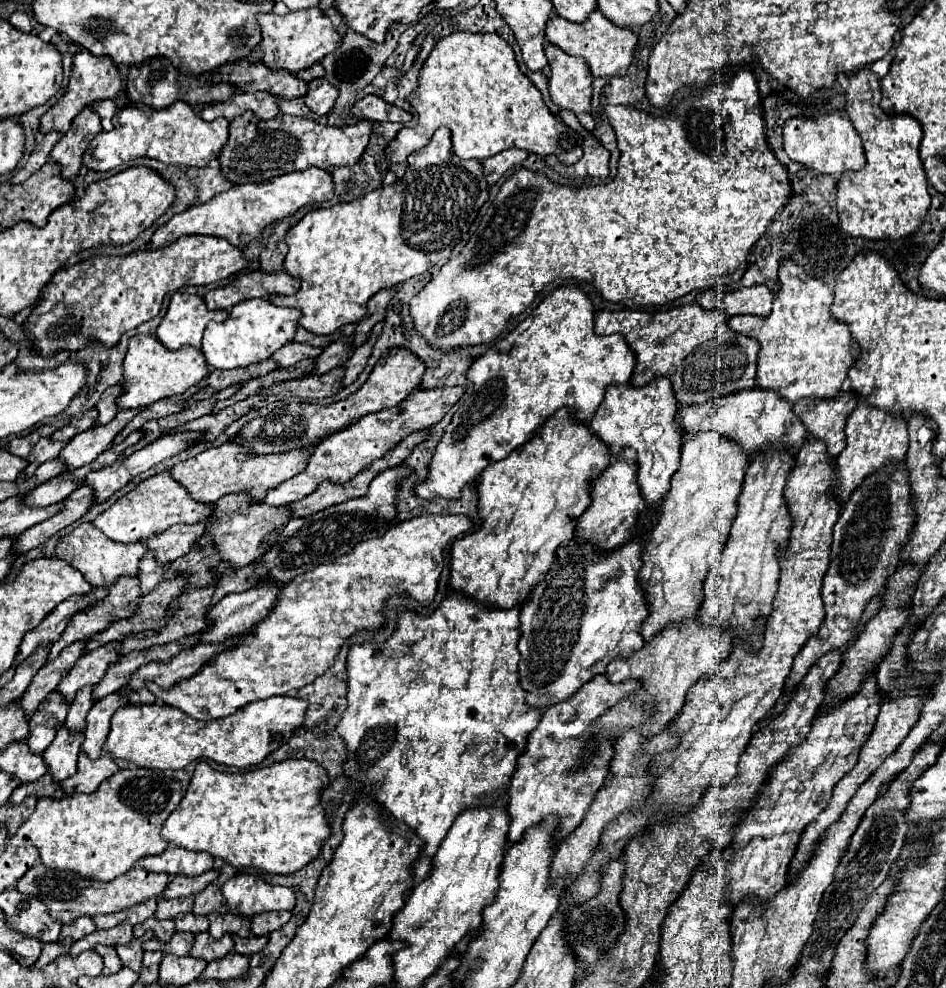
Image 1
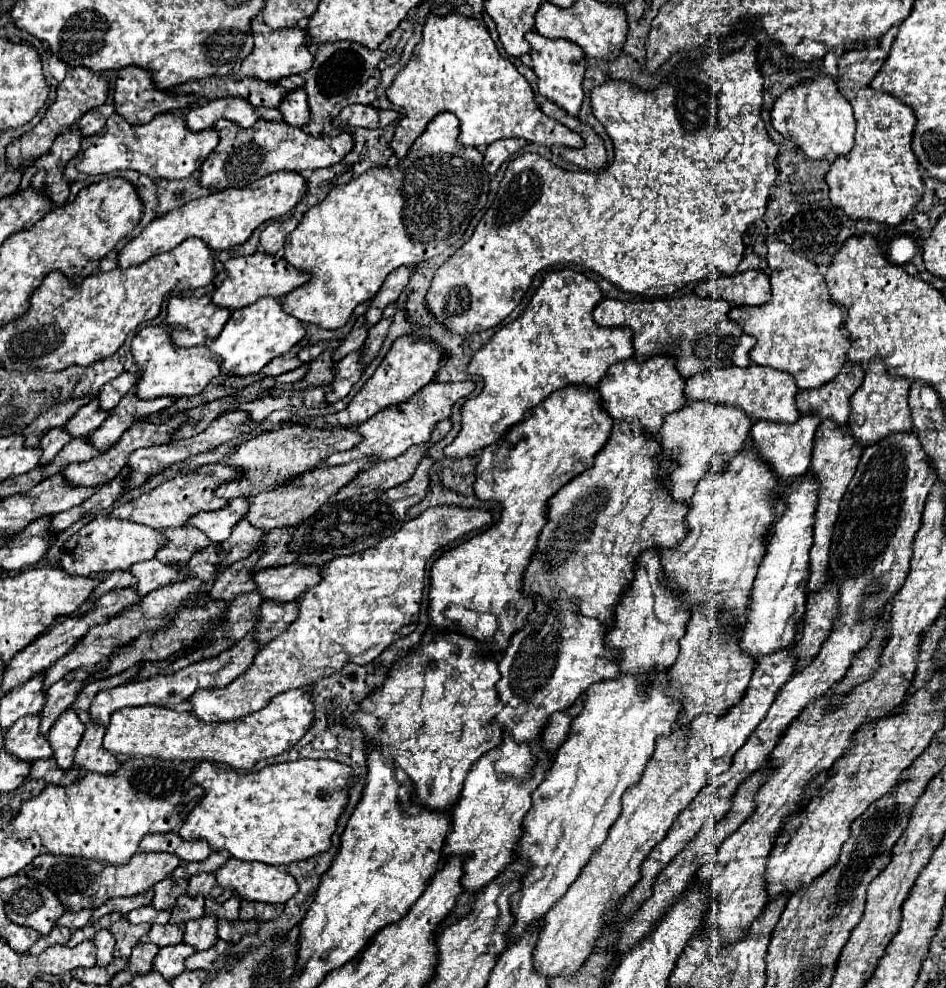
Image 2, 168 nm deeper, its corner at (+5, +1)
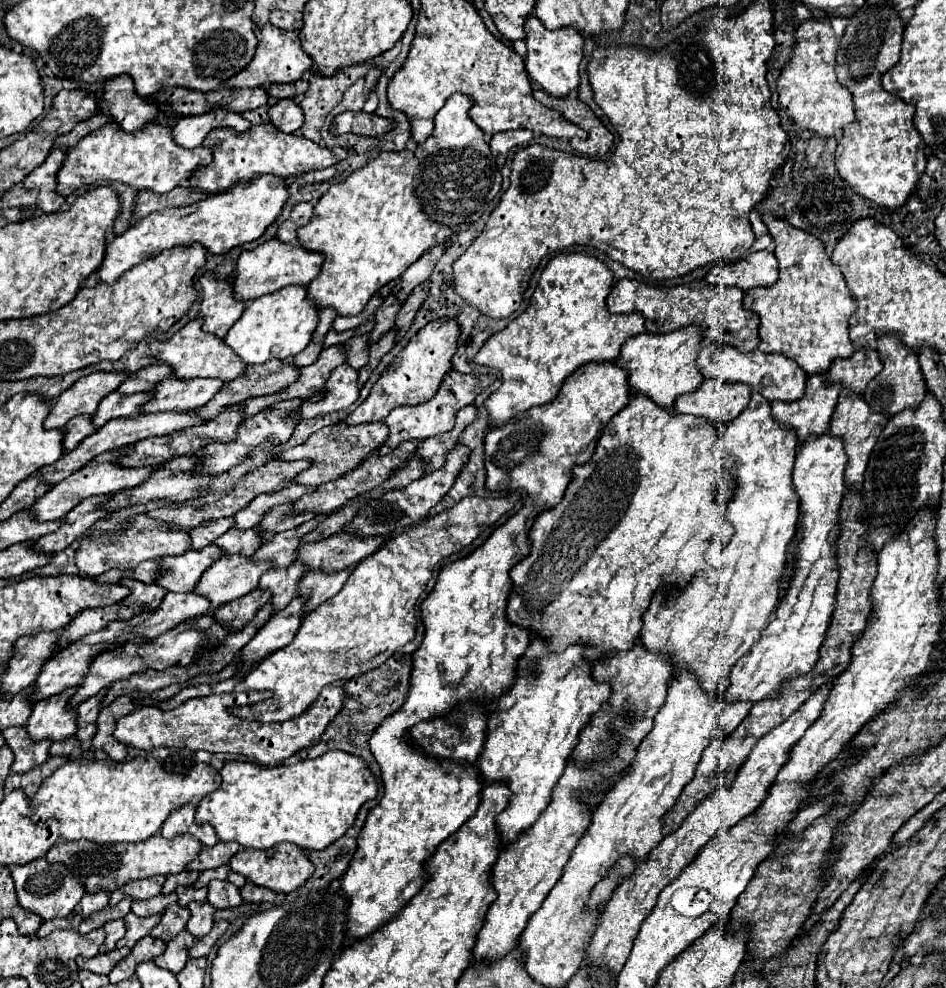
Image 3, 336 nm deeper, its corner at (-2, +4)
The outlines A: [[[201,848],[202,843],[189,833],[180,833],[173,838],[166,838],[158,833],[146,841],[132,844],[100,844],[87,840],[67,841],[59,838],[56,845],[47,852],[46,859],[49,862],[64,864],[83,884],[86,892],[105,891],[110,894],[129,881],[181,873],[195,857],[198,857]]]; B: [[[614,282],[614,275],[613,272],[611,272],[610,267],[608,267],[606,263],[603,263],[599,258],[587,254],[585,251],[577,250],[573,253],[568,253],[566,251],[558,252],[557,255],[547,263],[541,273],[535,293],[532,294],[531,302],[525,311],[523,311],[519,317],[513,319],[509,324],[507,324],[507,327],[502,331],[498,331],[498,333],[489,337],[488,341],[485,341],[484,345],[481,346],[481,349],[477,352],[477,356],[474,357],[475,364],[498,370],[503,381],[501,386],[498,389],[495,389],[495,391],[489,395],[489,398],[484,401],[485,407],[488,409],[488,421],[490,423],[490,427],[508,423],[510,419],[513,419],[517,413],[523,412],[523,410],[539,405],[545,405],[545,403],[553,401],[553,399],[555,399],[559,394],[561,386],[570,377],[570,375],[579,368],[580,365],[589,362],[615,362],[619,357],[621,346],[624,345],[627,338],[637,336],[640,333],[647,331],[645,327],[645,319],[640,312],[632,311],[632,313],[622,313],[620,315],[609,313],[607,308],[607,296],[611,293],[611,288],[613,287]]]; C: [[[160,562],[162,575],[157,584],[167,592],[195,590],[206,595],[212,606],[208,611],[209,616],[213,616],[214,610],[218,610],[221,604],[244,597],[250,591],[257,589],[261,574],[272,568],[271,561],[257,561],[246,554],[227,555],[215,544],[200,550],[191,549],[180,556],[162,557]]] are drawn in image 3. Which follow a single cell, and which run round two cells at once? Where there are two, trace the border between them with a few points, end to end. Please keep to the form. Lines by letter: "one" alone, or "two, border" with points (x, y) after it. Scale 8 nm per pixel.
A: one
B: one
C: two, border (223, 553), (200, 577), (195, 589)

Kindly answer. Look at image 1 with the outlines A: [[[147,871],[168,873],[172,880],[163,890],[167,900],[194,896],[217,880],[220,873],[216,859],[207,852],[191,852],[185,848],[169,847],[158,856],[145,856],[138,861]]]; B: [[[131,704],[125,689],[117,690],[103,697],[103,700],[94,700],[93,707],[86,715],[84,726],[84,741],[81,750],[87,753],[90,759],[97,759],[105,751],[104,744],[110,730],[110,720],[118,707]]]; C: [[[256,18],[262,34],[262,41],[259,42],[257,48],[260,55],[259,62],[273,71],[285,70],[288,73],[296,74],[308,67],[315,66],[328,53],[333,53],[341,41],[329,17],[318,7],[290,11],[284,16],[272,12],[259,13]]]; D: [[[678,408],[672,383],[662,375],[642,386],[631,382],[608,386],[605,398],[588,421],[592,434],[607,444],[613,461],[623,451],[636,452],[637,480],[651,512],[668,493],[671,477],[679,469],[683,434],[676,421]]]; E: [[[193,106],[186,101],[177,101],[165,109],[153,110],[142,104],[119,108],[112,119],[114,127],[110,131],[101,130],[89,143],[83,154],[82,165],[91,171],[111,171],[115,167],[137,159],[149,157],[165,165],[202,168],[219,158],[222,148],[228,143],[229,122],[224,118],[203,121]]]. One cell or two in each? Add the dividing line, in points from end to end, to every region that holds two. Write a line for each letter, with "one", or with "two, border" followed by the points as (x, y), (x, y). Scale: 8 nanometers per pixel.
A: two, border (215, 866), (201, 874), (192, 876), (174, 874), (172, 876)
B: one
C: one
D: one
E: one

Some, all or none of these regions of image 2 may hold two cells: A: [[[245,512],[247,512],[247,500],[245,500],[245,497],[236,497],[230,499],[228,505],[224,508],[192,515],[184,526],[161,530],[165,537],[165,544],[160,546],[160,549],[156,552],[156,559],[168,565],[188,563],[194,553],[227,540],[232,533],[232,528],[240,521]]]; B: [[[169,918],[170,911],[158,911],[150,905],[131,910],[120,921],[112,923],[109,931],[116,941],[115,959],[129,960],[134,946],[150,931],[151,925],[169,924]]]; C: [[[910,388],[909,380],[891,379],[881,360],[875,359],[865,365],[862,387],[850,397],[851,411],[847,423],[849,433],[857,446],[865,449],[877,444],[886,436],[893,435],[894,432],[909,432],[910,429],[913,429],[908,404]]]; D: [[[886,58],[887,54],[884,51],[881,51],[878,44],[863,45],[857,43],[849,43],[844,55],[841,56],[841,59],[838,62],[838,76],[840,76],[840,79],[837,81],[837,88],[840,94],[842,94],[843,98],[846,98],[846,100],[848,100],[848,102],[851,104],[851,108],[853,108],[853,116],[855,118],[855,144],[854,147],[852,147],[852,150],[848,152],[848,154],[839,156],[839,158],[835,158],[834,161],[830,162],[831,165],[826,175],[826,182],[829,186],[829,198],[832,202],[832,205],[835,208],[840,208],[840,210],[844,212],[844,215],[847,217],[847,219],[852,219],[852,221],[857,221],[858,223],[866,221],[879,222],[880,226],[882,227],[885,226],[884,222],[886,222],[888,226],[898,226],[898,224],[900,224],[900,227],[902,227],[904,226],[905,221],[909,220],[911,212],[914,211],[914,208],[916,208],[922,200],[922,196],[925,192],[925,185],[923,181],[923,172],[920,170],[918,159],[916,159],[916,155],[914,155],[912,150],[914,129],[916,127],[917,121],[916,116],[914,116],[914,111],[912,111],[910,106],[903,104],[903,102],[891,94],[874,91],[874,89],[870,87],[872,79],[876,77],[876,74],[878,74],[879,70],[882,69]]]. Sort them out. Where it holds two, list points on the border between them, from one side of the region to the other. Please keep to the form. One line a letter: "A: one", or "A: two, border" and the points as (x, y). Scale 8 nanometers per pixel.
A: two, border (185, 525), (195, 527), (201, 531), (213, 544)
B: two, border (123, 918), (130, 923), (146, 922), (150, 925)
C: one
D: one

